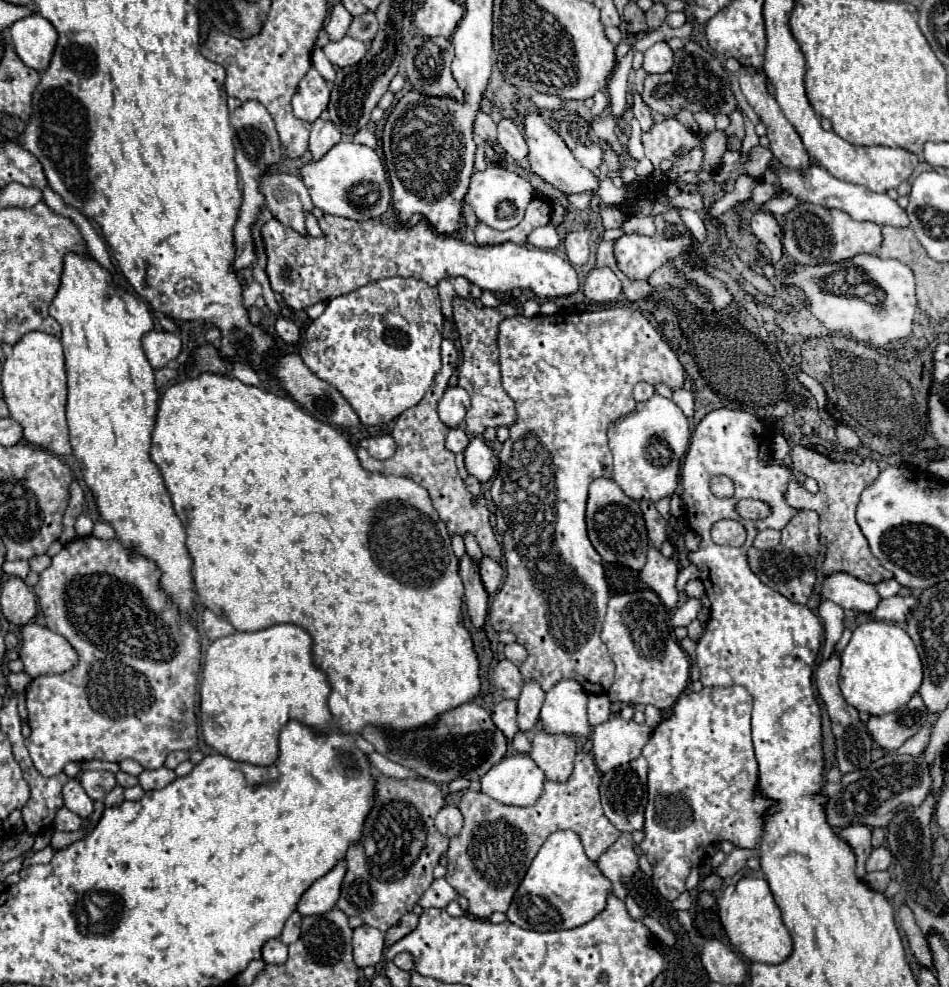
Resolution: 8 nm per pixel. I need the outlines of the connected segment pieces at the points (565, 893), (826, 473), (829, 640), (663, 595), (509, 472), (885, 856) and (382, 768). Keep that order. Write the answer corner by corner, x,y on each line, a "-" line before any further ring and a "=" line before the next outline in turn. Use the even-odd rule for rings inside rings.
554,831
534,857
506,915
522,929
574,929
592,921
606,907
610,887
612,883
600,873
600,869
596,869
596,863
586,857
580,837
572,831
=
794,445
790,451
792,463
796,471
802,471
808,477
814,477
818,481
820,491
816,493
816,509
820,513
820,537
826,541
826,559
824,559
824,573
840,571
852,573
854,577
860,577
868,583
878,583
884,579
892,579
892,573
888,573
876,557
872,557
866,537
862,535
858,523
856,523
856,505
860,501
860,493
872,485
872,481
878,477
880,467
870,457
862,457
862,463
846,463
846,461
832,461
826,455
820,455
808,447
=
824,601
818,609
820,613
820,619
824,623
824,629
826,629
826,643
824,643
824,651
822,651
822,657
824,659
830,659
832,651
834,651
834,645
836,641
842,637
842,619
844,619
844,609
840,609
840,605
832,603
832,601
=
652,547
648,551
648,561
640,571
640,579
658,593
658,597
668,609
674,609
680,599
676,591
676,577
678,577
678,565
=
612,307
612,309
600,309
600,311
584,311
584,313
556,313
554,317
544,317
544,315
536,315
536,317
524,317
524,315
514,315
514,317
506,317
500,325
498,325
498,345
500,345
500,367
502,367
502,385
504,391
512,397
514,405
516,405
516,421
510,425
510,437
508,441
502,445
500,451
500,469
498,475
494,479
492,485
492,501
496,503
496,527
498,527
498,535
502,537
502,549
504,549
504,557
506,557
506,581
502,585
502,589
498,591
498,595
492,599
490,611
488,611
488,621
496,631
510,631
518,637
518,643
524,645
524,649
528,651
526,661
520,665
520,673
524,677
524,681
536,681
542,691
548,691
550,687
554,687
558,681
562,679
572,679
578,681
582,685
582,689
590,695
604,695
608,693
612,681
614,681
614,665
612,659
608,655
606,645
600,641
600,631
602,631
602,623
604,623
604,615
606,615
606,603
610,599
610,591
608,591
608,583
604,577
604,567
602,567
602,559
598,555
598,551
592,547
588,533
586,533
586,499
588,499
588,487
594,479
604,477
604,475
612,475
612,451
608,447
608,437
606,437
606,429
612,421
616,421
618,417
624,417
628,413
634,411
636,401
632,397
632,389
638,381
646,381
646,383
664,383
668,385
672,391
684,387
684,367
678,361
678,355
672,351
672,347
664,341
662,333
650,325
650,321
640,313
640,311
630,311
626,307
=
878,847
870,853
866,861
866,871
884,871
890,867
890,861
892,861
890,851
886,847
=
370,753
370,763
372,763
372,767
376,767
380,773
384,773
384,775
388,775
388,777
394,777
394,779
408,779
412,773
410,773
410,769
406,769
406,767
402,767
402,765
398,765
398,763
394,763
394,761
390,761
390,759
386,759
384,755
380,755
380,753

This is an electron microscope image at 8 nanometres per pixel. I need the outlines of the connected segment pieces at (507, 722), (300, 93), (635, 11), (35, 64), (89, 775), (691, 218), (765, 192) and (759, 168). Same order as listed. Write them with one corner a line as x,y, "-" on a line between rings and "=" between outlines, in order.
504,699
498,705
492,707
490,711
494,725
504,733
506,743
512,743
514,735
518,733
518,723
516,723
516,701
514,699
=
312,67
304,79
300,81
294,97
292,97
292,109
294,115
302,121
316,121
322,111
326,111
330,99
328,83
322,79
322,75
=
630,2
624,8
625,21
628,24
628,30
632,33
642,33
648,28
645,21
644,11
642,11
636,2
=
38,13
24,17
20,21
16,21
10,27
10,39
12,45
18,53
18,57
32,69
42,71
48,67
56,41
58,41
58,33
54,29
54,25
40,17
=
84,771
80,783
90,799
102,801
116,787
116,777
108,771
=
678,209
682,223
692,231
692,235
702,243
706,239
706,227
704,227
704,219
700,213
690,211
690,209
=
762,183
762,185
756,185
754,189
752,189
752,201
754,203
766,203
766,201
770,201
770,199
774,199
774,195
776,195
776,191
780,191
780,187
774,183
774,185
766,185
766,183
=
756,145
748,153
726,149
726,153
720,159
720,165
714,171
714,181
720,183
720,187
724,191
732,191
736,179
742,173
760,181
772,159
774,159
774,155
772,155
770,147
762,147
762,145

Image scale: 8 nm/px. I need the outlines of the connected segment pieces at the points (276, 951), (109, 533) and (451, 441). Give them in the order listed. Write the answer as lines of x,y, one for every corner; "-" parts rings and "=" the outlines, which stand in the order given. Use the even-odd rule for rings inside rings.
270,939
262,947
264,963
284,963
288,959
288,947
280,939
=
98,521
98,523
94,525
94,531
92,531
92,535
94,535
96,539
112,539
112,537
114,537
114,529
112,529
108,523
104,523
104,521
=
454,427
454,429
450,429
450,433
448,433
448,437
446,437
446,447
452,451
452,453
462,453
464,449
466,449
466,445
468,445
468,435
466,435
466,431
462,429
462,427

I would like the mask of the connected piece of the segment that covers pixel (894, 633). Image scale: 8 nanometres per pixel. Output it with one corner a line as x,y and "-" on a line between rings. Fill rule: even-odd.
890,621
860,623
848,647
840,655
840,689
848,705
870,715
884,715
900,709
920,689
922,663
908,633

